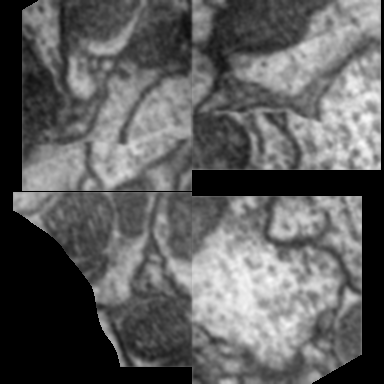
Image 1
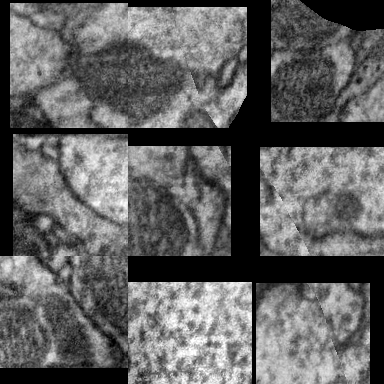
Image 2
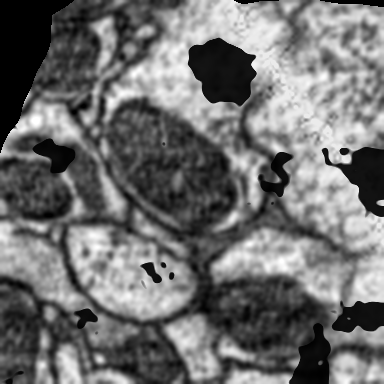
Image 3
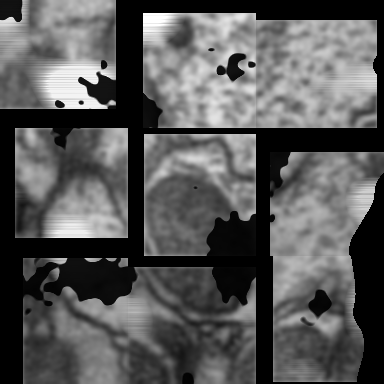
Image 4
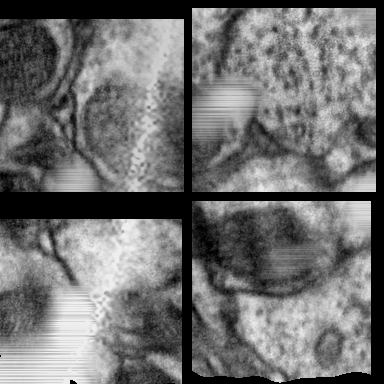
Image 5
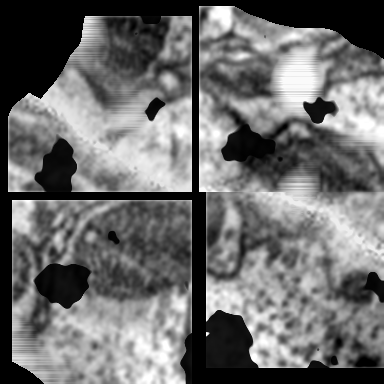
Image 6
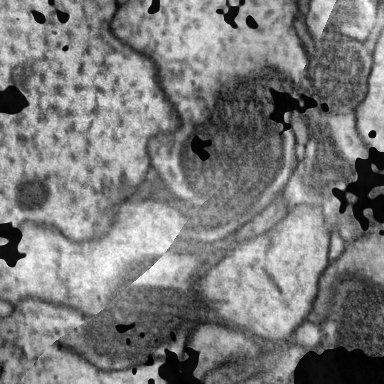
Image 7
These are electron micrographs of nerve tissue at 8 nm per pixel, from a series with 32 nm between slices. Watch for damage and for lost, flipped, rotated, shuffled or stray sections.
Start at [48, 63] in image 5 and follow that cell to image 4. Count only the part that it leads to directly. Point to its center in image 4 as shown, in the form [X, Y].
[293, 353]

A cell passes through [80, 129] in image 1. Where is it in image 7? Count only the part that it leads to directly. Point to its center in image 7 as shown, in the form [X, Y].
[308, 335]

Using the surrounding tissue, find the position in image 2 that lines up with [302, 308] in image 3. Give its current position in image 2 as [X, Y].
[149, 71]

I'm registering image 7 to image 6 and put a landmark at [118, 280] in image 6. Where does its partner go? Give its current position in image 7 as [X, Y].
[252, 97]

